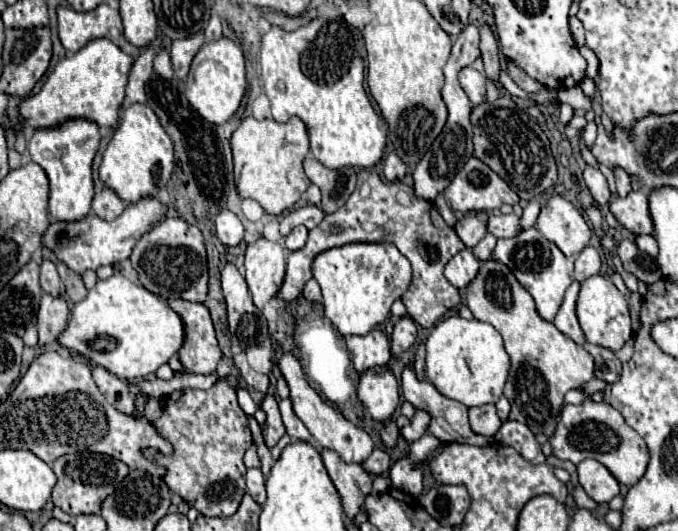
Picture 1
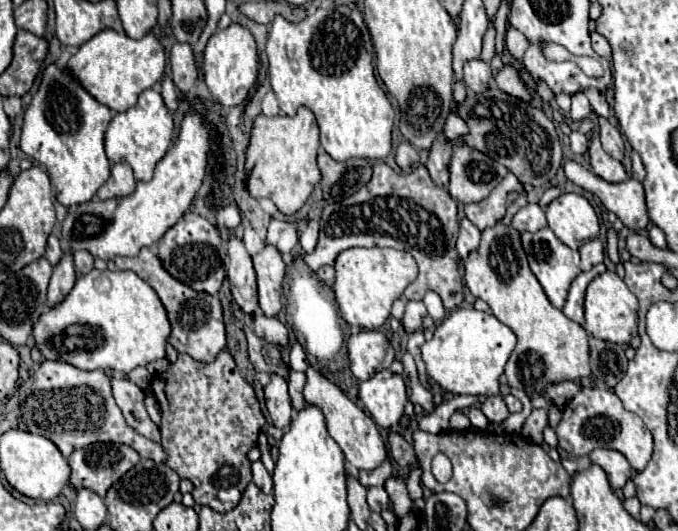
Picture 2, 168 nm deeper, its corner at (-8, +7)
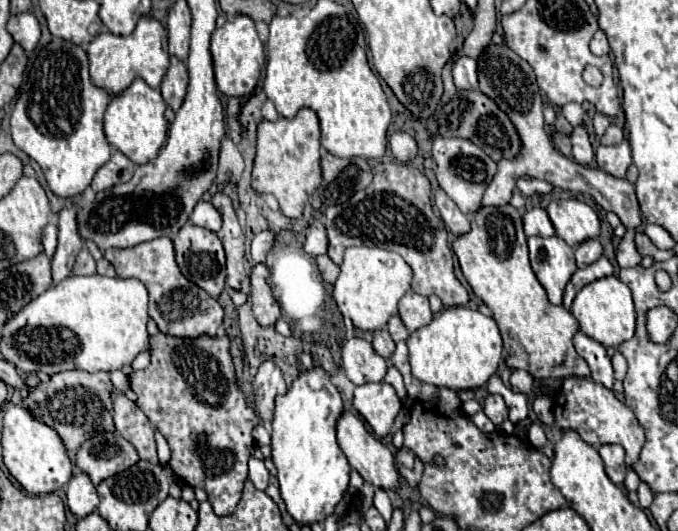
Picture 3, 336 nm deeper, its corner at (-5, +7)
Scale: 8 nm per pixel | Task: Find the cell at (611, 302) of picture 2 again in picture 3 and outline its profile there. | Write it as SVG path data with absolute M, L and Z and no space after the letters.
M616 275L602 277L586 285L584 289L580 289L580 293L574 297L570 311L576 317L580 331L586 333L590 339L602 343L604 347L618 347L620 343L632 339L634 335L636 315L634 315L632 295L630 295L630 289Z

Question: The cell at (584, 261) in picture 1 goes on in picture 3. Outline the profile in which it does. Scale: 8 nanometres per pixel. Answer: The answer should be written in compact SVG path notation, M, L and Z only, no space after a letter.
M588 239L584 243L580 243L574 251L574 257L576 257L576 265L582 269L590 263L594 263L598 257L602 255L602 245L598 239Z

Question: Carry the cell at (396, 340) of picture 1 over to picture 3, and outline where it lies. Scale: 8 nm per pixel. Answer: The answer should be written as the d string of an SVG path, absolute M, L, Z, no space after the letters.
M408 291L400 299L398 311L400 311L400 317L402 317L408 331L416 331L418 327L424 327L426 323L432 321L432 311L430 311L428 297L418 295L416 291Z

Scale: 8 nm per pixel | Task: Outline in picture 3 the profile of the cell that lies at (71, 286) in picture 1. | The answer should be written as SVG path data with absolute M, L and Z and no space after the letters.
M86 247L78 253L72 273L74 273L74 275L94 275L94 273L96 273L96 263L94 263L94 259L92 259L92 255L88 253Z

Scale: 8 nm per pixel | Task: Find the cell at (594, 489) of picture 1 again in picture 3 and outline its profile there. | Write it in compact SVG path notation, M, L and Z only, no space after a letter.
M602 445L598 449L604 465L606 465L606 473L608 477L616 483L622 485L624 477L626 477L626 463L624 463L624 447L622 445Z

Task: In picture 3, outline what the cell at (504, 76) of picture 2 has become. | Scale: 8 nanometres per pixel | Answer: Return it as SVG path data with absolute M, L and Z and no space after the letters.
M490 43L482 51L482 55L478 57L478 83L480 83L480 91L484 95L488 95L490 99L494 99L494 103L498 103L498 107L502 111L506 111L506 115L510 115L510 121L514 123L518 137L522 139L522 151L518 153L518 157L498 161L498 171L484 193L482 205L506 205L506 203L510 203L512 191L514 191L516 181L520 177L544 179L544 181L550 181L552 185L556 185L558 189L564 189L570 193L592 195L600 207L604 207L606 211L614 211L620 217L620 221L628 227L628 233L624 235L624 239L616 251L618 265L620 267L638 265L640 253L636 251L636 245L634 245L634 231L640 225L640 207L638 207L638 199L634 193L634 185L628 183L626 179L612 177L602 169L578 165L576 161L564 157L562 153L558 153L552 147L550 137L544 131L542 97L540 97L540 89L538 89L538 83L534 79L532 67L524 59L520 59L512 49L508 49L506 45Z

